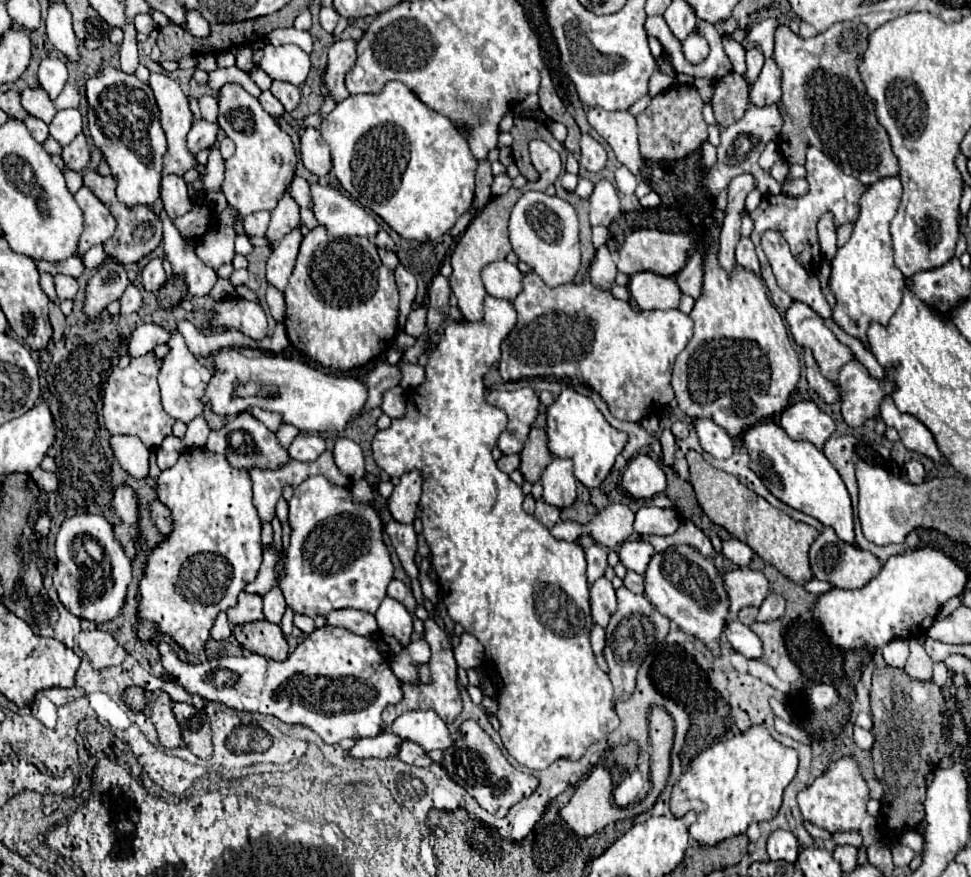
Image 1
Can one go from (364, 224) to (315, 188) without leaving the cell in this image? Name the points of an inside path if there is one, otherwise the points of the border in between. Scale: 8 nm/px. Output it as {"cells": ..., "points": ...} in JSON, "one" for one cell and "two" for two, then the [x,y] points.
{"cells":"one","points":[[343,204]]}

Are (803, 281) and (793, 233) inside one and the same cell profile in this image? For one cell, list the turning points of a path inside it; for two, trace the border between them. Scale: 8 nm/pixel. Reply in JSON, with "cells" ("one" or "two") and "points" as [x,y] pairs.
{"cells":"two","points":[[766,232],[768,230],[778,231],[789,244],[790,252],[795,256],[795,259],[804,268],[807,268],[807,271],[814,272]]}

